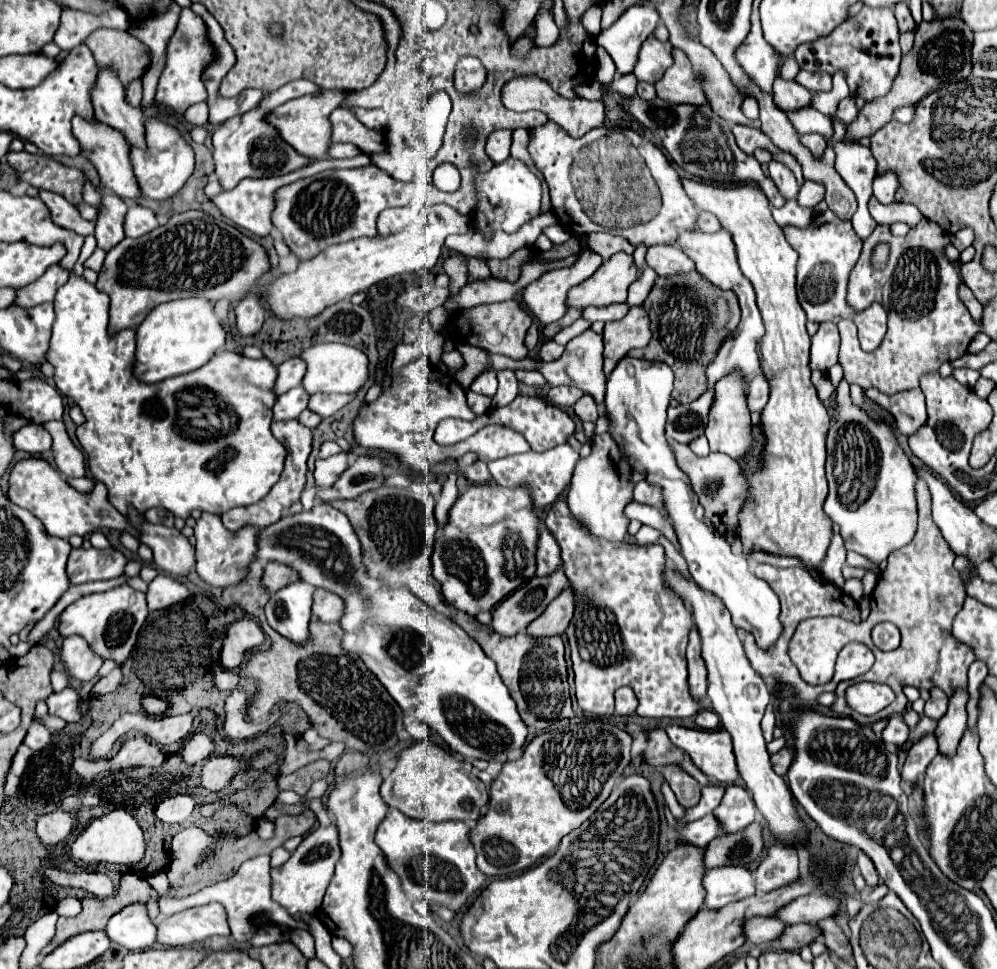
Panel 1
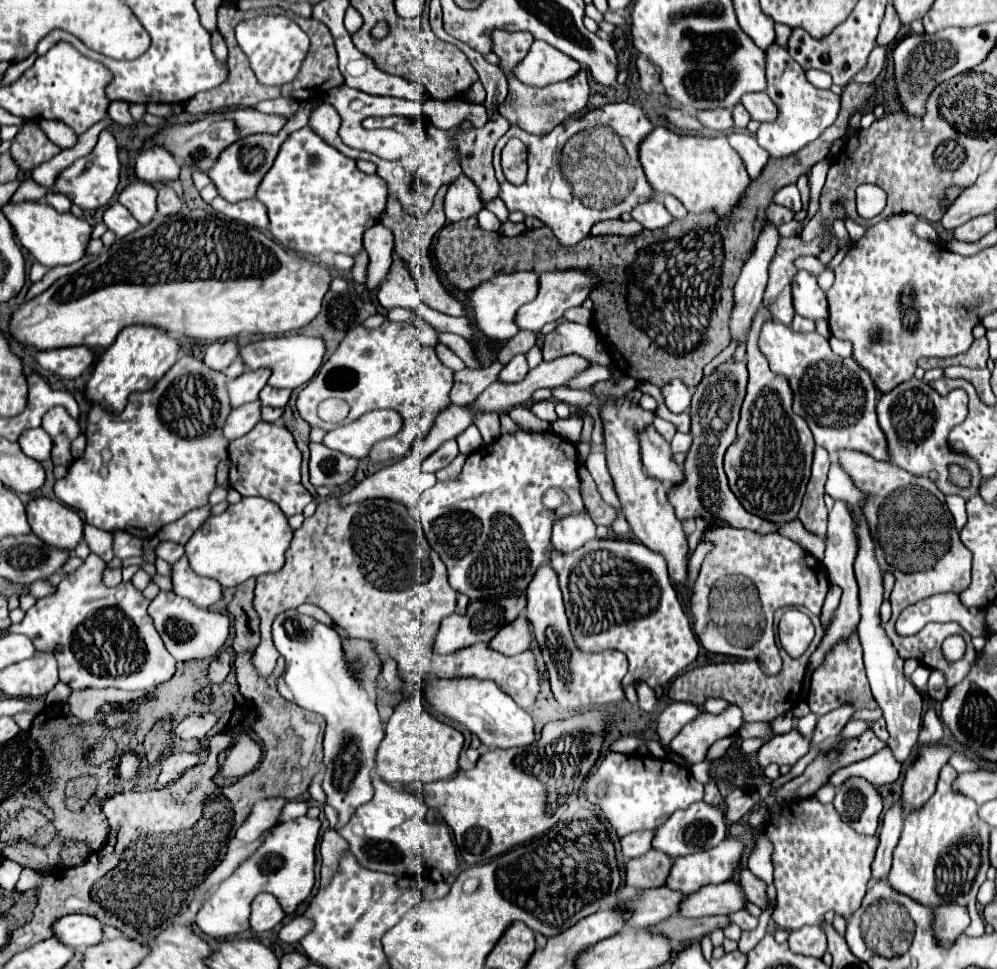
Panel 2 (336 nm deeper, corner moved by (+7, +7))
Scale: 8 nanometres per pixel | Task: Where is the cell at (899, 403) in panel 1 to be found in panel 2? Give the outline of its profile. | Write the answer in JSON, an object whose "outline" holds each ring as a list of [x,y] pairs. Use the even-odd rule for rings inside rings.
{"outline":[[[911,379],[901,385],[897,385],[893,391],[885,393],[879,403],[877,403],[877,415],[879,415],[879,425],[887,433],[887,441],[891,445],[891,463],[897,467],[903,467],[909,473],[923,475],[935,469],[939,473],[939,483],[941,491],[945,495],[961,495],[963,499],[971,497],[971,493],[979,491],[979,467],[971,457],[959,455],[949,449],[947,445],[947,435],[949,431],[959,425],[969,411],[969,397],[963,389],[953,389],[949,395],[941,397],[935,393],[925,381],[921,379]],[[949,465],[961,465],[963,469],[971,471],[971,485],[969,487],[957,487],[949,479]]]}

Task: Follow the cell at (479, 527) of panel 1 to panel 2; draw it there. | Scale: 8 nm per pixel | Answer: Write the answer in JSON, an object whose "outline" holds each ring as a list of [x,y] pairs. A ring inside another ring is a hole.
{"outline":[[[517,431],[513,435],[501,435],[491,445],[479,449],[479,453],[469,455],[463,465],[461,475],[455,481],[441,483],[437,481],[431,489],[427,489],[419,499],[419,523],[425,529],[425,537],[431,549],[441,557],[447,567],[449,585],[467,595],[469,599],[485,599],[495,595],[511,595],[525,593],[531,577],[539,569],[539,565],[549,563],[549,555],[553,551],[551,545],[551,527],[553,521],[583,509],[581,499],[581,481],[577,475],[579,457],[573,443],[555,435],[553,431],[531,433]],[[551,487],[559,487],[565,491],[569,501],[557,509],[547,509],[543,505],[543,493]]]}

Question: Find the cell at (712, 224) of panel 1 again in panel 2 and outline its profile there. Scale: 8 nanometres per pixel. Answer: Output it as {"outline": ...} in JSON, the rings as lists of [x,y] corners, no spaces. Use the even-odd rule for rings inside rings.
{"outline":[[[665,195],[665,197],[663,197],[663,203],[665,203],[667,211],[669,211],[675,219],[685,219],[685,217],[687,217],[687,209],[679,203],[679,199],[675,199],[675,197],[671,197],[671,195]]]}

